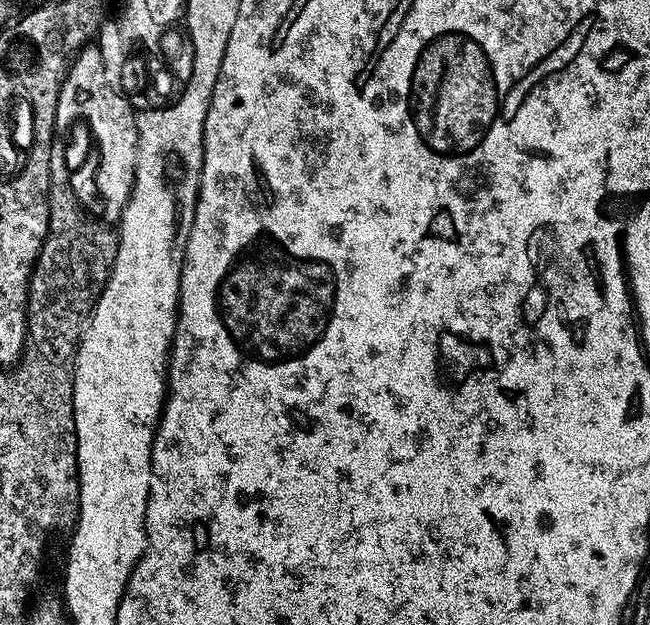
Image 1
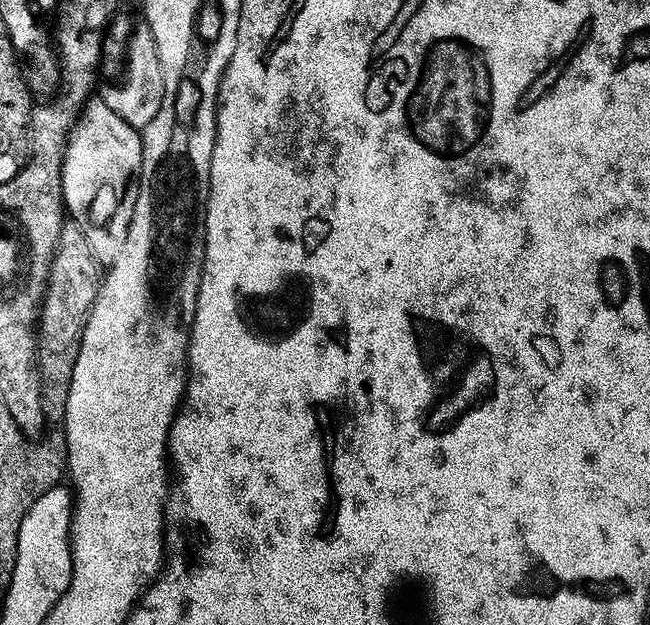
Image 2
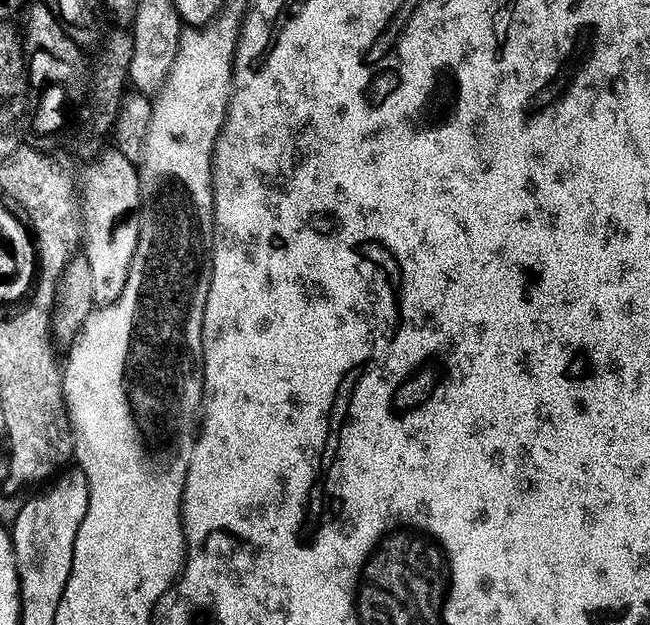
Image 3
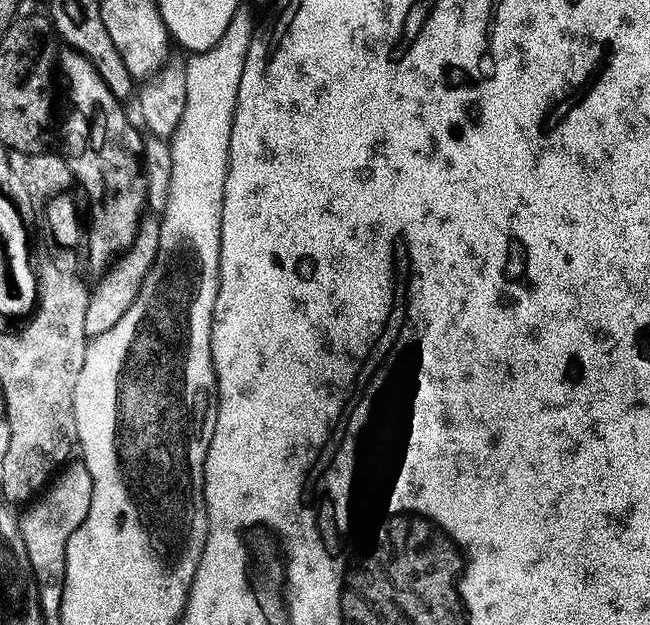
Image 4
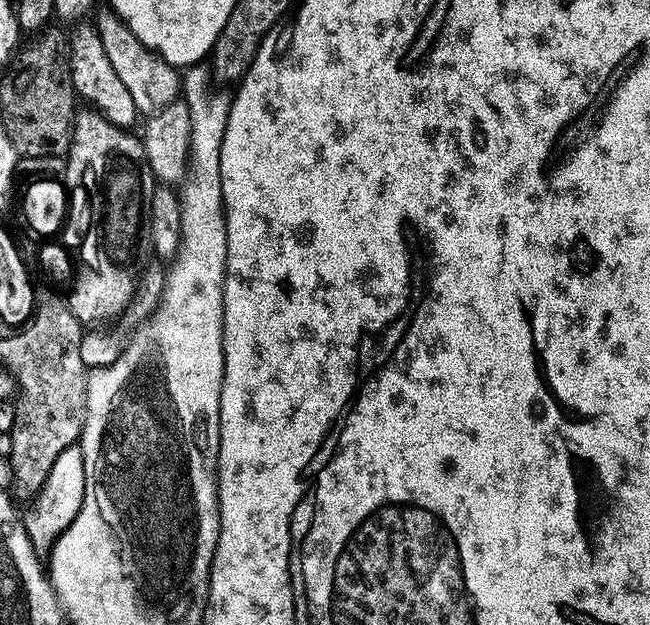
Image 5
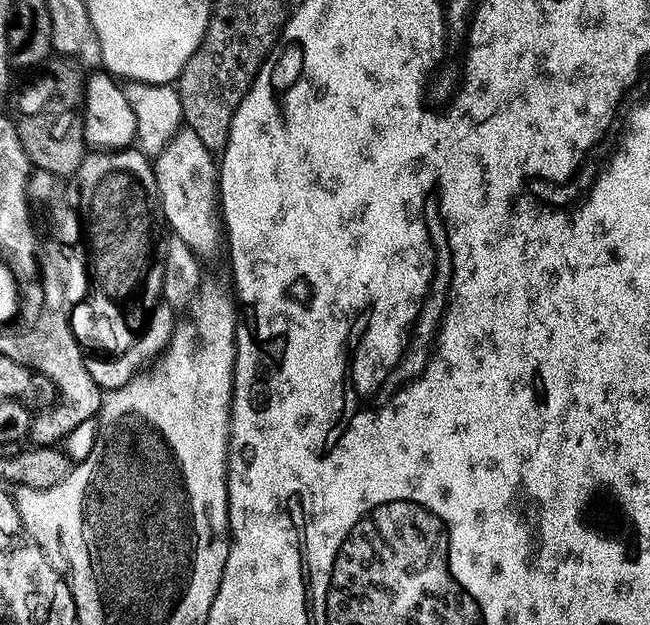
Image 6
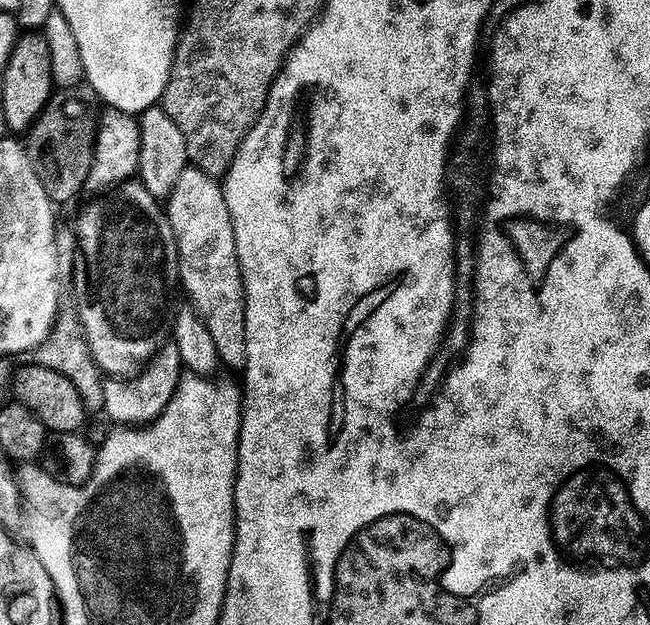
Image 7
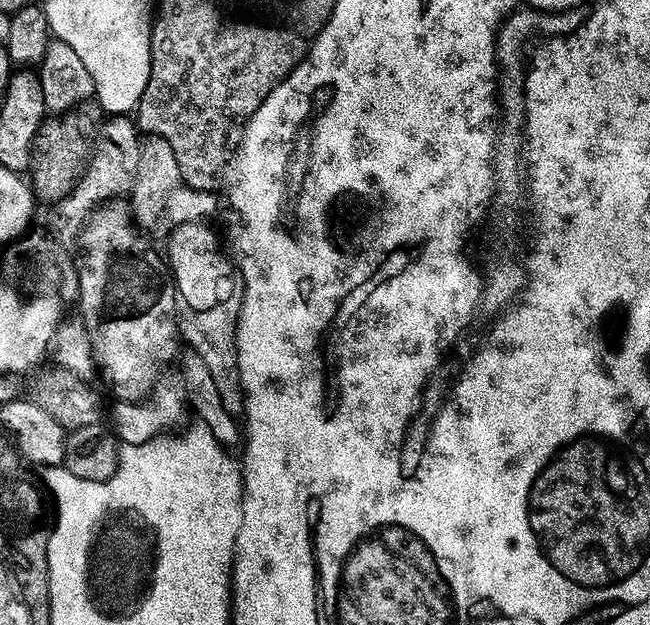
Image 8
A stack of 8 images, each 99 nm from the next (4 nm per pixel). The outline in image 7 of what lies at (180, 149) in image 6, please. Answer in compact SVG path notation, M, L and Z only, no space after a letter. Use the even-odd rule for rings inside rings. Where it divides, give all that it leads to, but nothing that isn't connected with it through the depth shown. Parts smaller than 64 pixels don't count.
M186 166L166 198L164 211L177 246L181 287L184 292L192 290L189 303L198 300L198 310L208 316L203 322L214 340L219 361L236 372L243 371L246 360L244 280L223 187L200 168Z

